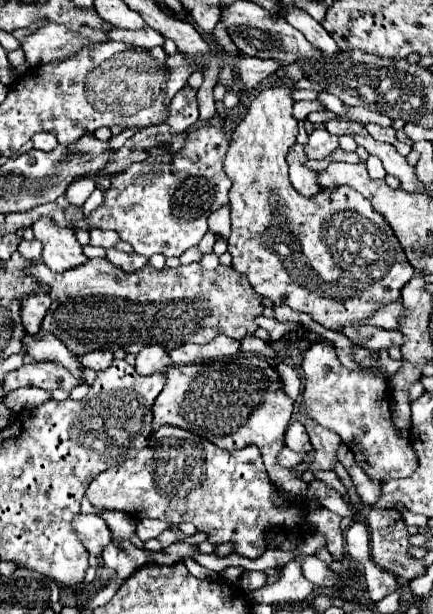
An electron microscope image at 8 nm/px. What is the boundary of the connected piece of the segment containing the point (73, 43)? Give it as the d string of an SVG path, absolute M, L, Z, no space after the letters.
M44 25L24 37L20 41L26 59L32 67L38 63L52 63L58 59L70 57L70 53L80 51L84 45L106 41L108 31L90 31L90 27L82 27L82 31L66 31L66 27Z

